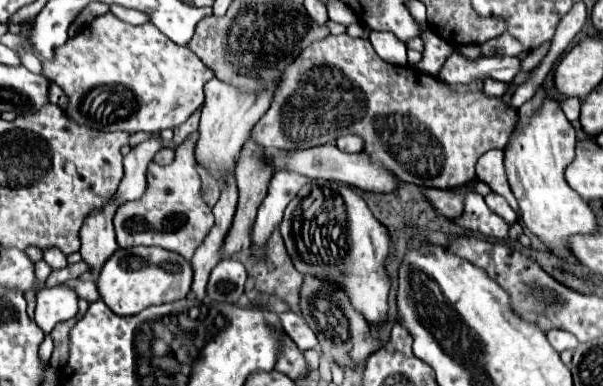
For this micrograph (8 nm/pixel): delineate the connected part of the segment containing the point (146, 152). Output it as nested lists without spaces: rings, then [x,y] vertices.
[[[150,139],[132,147],[132,151],[124,157],[124,179],[120,181],[120,187],[116,193],[118,205],[124,205],[128,201],[138,201],[144,195],[148,185],[146,183],[148,161],[154,159],[158,149],[162,149],[160,141]]]

